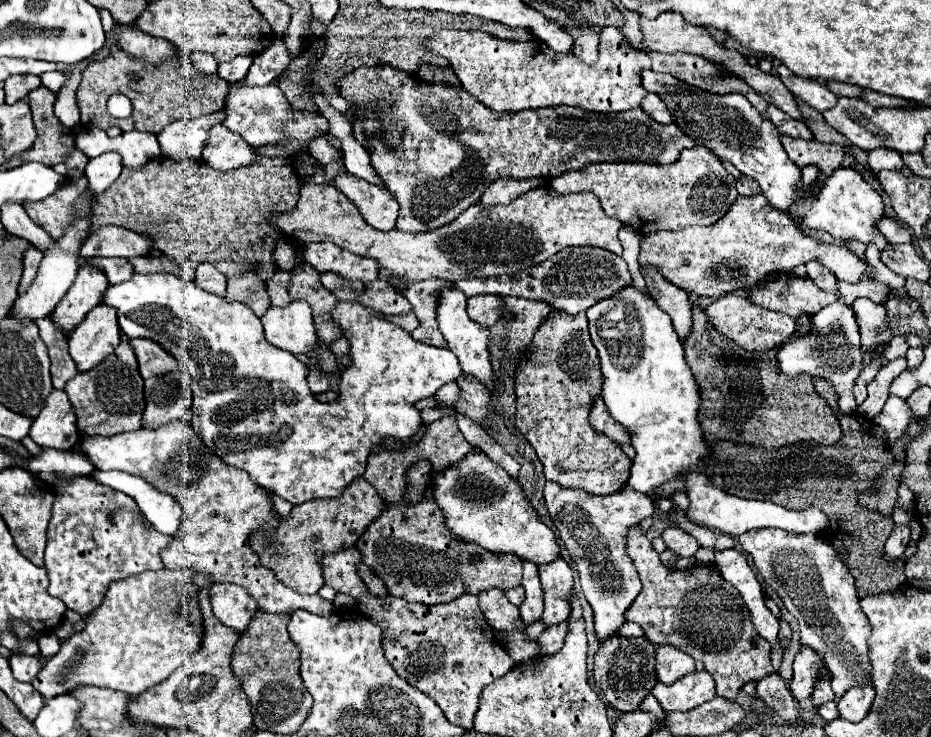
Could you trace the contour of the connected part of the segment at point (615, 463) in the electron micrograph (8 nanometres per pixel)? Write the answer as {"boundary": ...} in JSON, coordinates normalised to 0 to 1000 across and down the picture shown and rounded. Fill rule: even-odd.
{"boundary":[[[593,423],[591,434],[578,445],[569,475],[571,478],[567,480],[565,491],[561,491],[554,505],[554,581],[574,605],[584,632],[586,651],[597,654],[604,662],[623,662],[640,673],[666,668],[675,654],[679,624],[662,600],[657,600],[653,592],[642,592],[632,575],[634,548],[638,537],[647,532],[647,505],[642,502],[642,478],[632,453],[629,426],[623,423],[621,429],[612,429]]]}

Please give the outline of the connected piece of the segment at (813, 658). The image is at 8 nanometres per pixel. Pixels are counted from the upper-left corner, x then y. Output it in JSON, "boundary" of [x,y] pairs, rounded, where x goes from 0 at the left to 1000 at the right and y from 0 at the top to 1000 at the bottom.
{"boundary":[[[861,877],[853,893],[853,920],[851,920],[851,944],[855,950],[866,950],[874,939],[874,928],[881,917],[881,909],[889,912],[885,890],[870,877]]]}

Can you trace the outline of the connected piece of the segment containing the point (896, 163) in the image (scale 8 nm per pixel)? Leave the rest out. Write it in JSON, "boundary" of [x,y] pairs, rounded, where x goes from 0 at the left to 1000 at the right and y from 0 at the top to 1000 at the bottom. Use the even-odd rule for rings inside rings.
{"boundary":[[[939,201],[932,206],[932,225],[937,228],[937,233],[945,233],[945,231],[962,231],[969,228],[969,212],[956,201]]]}

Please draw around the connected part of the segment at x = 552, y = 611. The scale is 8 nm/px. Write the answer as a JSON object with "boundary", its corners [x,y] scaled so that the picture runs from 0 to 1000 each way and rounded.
{"boundary":[[[599,754],[591,765],[578,768],[582,803],[584,803],[584,830],[580,836],[580,844],[586,849],[595,849],[608,841],[612,833],[612,803],[614,803],[614,773],[610,763]]]}

